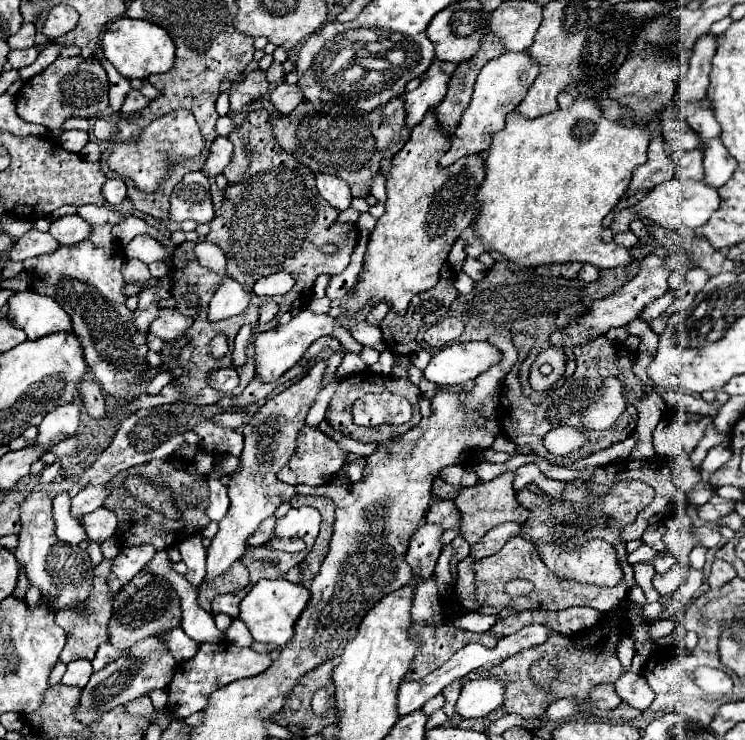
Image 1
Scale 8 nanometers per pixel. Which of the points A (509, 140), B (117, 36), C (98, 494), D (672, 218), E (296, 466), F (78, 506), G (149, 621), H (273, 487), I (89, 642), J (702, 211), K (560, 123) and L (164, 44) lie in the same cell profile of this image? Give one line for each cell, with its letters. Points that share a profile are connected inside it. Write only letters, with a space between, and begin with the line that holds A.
A K
B L
C F
D J
E
G
H
I

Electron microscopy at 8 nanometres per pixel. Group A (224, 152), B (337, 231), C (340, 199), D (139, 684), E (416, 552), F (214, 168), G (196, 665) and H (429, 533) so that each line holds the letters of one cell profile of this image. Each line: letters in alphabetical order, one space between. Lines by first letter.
A F
B
C
D
E H
G

